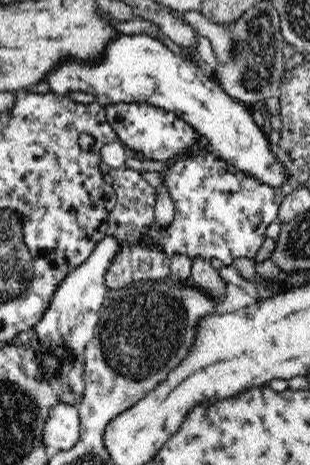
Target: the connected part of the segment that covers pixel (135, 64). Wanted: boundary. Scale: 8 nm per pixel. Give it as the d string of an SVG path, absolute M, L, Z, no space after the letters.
M121 35L112 38L101 58L91 62L91 64L85 64L79 60L67 60L67 62L55 66L45 76L45 81L55 94L70 98L75 103L91 104L97 102L106 107L119 102L146 102L173 112L177 117L193 126L199 136L205 136L208 144L224 162L255 177L255 179L265 183L265 186L277 188L287 182L285 167L276 159L275 149L271 148L269 139L253 121L248 106L231 98L231 95L225 92L225 89L214 80L211 74L203 73L198 63L177 55L155 37Z

